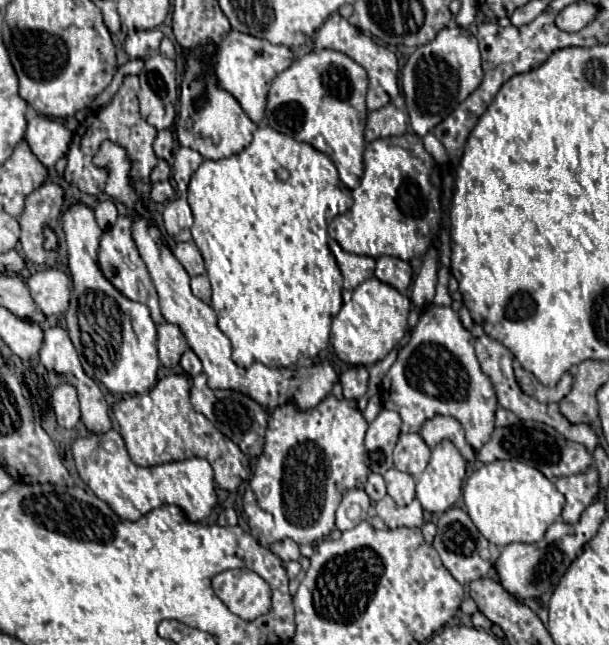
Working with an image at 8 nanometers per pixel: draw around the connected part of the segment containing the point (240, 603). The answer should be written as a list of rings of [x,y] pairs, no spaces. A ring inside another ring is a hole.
[[[249,568],[225,570],[211,582],[219,600],[247,622],[266,614],[271,608],[271,587]]]

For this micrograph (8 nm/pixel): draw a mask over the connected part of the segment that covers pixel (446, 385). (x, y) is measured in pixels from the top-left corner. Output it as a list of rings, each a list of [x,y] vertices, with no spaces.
[[[433,304],[421,314],[421,318],[411,334],[411,340],[399,350],[395,364],[389,368],[389,372],[385,374],[383,384],[381,384],[383,406],[399,412],[399,416],[403,420],[401,432],[419,432],[421,426],[425,424],[425,420],[429,420],[437,414],[449,414],[463,424],[467,442],[473,446],[473,450],[479,450],[491,438],[489,430],[493,432],[493,428],[495,428],[497,398],[495,398],[495,390],[493,390],[489,378],[481,372],[473,344],[475,344],[475,336],[463,328],[457,312],[453,312],[449,306]]]

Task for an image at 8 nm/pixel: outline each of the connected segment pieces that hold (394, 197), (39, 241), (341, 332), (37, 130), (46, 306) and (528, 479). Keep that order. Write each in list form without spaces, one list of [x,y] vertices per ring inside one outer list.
[[[403,134],[403,136],[391,136],[391,138],[381,138],[381,140],[369,142],[365,146],[363,160],[365,160],[365,174],[361,177],[361,184],[353,190],[348,190],[352,198],[350,209],[347,209],[343,214],[337,215],[328,223],[328,245],[329,240],[335,240],[335,242],[339,242],[343,250],[349,250],[351,254],[365,254],[365,256],[373,256],[373,258],[395,256],[395,258],[401,258],[401,260],[411,260],[415,256],[421,256],[423,252],[427,252],[433,236],[439,232],[439,220],[441,220],[441,204],[439,204],[439,198],[441,198],[441,178],[437,176],[437,192],[435,192],[435,160],[433,160],[433,156],[425,150],[423,140],[417,134]]]
[[[43,184],[33,190],[25,200],[25,210],[17,218],[21,226],[21,248],[23,254],[35,264],[57,262],[57,252],[43,250],[43,228],[55,226],[63,210],[63,188],[57,184]]]
[[[369,278],[353,290],[353,298],[343,304],[341,312],[333,318],[331,344],[335,354],[351,366],[373,366],[383,360],[405,336],[411,300],[399,294],[393,286]]]
[[[35,116],[27,124],[25,140],[31,152],[37,156],[37,160],[43,166],[51,168],[59,158],[63,158],[69,152],[71,132],[55,120],[49,120],[45,116]]]
[[[47,268],[35,272],[27,286],[33,300],[47,316],[61,316],[69,308],[71,300],[71,278],[59,268]]]
[[[517,460],[481,464],[467,478],[463,498],[477,530],[497,546],[513,542],[539,542],[555,518],[561,516],[565,504],[565,496],[553,482],[549,482],[537,468]]]

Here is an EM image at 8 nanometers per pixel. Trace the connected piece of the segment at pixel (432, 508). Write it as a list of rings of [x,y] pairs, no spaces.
[[[439,442],[425,472],[416,480],[416,498],[423,510],[431,514],[443,514],[461,496],[461,484],[465,478],[467,462],[453,446],[453,442]]]

